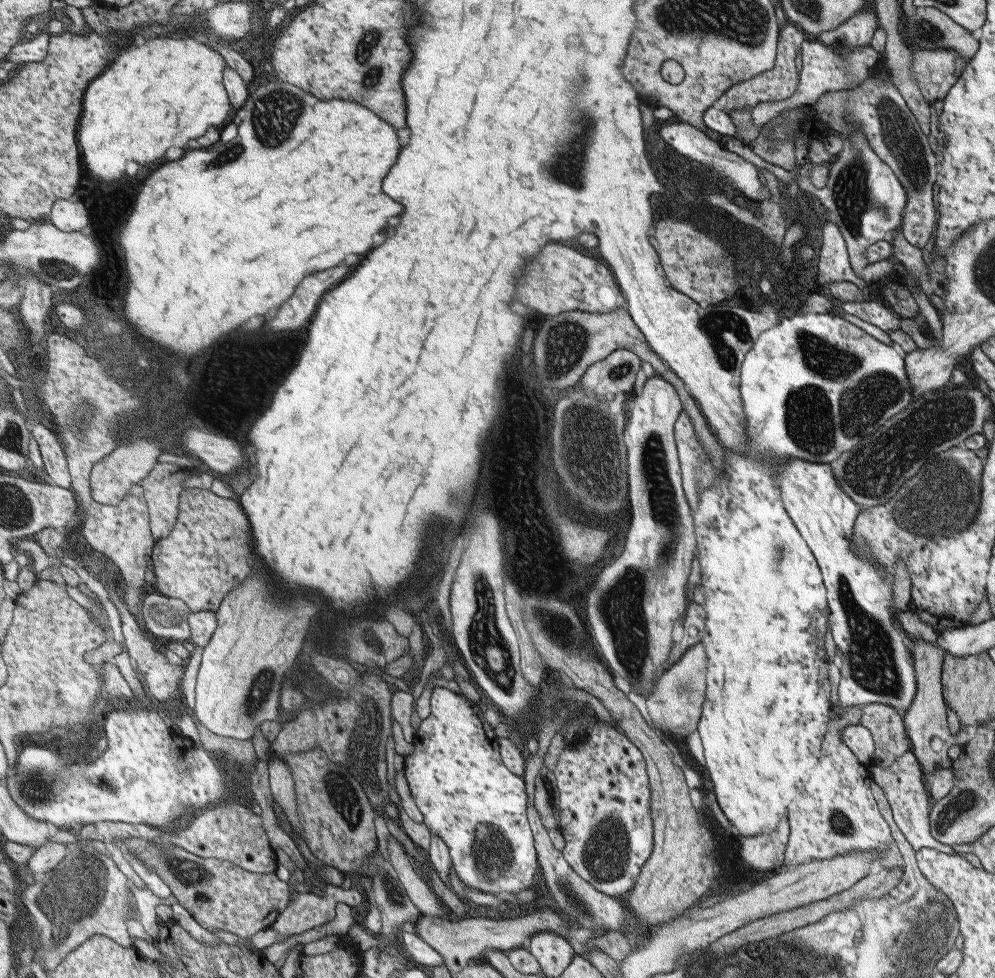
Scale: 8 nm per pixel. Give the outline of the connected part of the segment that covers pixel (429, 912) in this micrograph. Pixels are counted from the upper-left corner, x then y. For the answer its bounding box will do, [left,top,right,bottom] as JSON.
[388,836,448,917]

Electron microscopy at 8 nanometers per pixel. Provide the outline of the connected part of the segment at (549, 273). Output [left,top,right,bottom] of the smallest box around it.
[520,244,628,314]

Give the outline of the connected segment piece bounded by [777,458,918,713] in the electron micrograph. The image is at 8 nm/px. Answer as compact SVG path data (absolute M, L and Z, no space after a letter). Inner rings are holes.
M787 458L779 466L779 471L777 472L777 474L779 474L779 482L780 482L779 488L780 488L780 493L781 493L781 497L783 500L784 508L787 511L787 513L790 514L791 520L794 522L796 529L798 529L801 533L803 533L804 540L808 541L808 546L811 548L813 556L817 560L817 563L820 564L820 570L822 570L822 576L824 576L823 581L824 581L824 584L826 584L826 590L828 590L828 594L826 594L826 596L828 596L828 604L832 604L832 636L834 636L834 642L836 642L836 644L838 644L838 650L840 650L840 652L843 652L843 654L844 654L842 659L840 660L841 661L842 678L840 679L839 687L837 690L837 697L839 698L838 705L841 706L841 708L847 708L847 706L862 706L863 707L864 705L869 705L869 704L887 704L888 706L891 706L892 708L896 708L896 710L898 712L905 713L906 708L908 708L908 706L910 706L910 704L913 703L912 700L915 700L914 694L918 694L916 692L916 679L918 678L918 676L914 676L914 667L915 666L912 666L912 662L910 662L910 660L908 660L908 658L910 658L910 652L908 652L908 648L906 648L906 644L904 644L904 642L902 642L902 634L900 634L900 632L898 632L898 628L896 628L896 626L894 626L894 624L892 624L892 622L894 622L894 620L892 620L892 618L890 618L890 616L892 616L892 614L894 614L894 612L899 612L898 610L894 610L895 606L893 605L893 602L892 602L892 586L890 586L890 584L892 584L892 582L894 582L894 574L895 574L895 570L893 568L894 566L881 566L881 564L872 564L872 561L868 561L868 559L866 559L866 557L857 557L850 551L850 542L852 542L852 539L854 536L855 521L859 518L859 512L863 511L863 506L856 505L856 503L854 503L847 496L847 494L844 493L844 490L840 489L839 482L835 479L834 470L831 468L830 463L826 463L826 464L813 463L812 461L802 460L799 458L793 458L793 459Z

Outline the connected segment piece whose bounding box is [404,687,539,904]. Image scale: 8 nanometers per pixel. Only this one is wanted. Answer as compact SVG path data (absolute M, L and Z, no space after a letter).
M434 687L431 693L431 712L416 729L412 745L413 753L406 755L404 776L411 795L423 814L424 823L434 836L439 836L449 848L453 868L465 886L496 895L505 902L520 904L535 900L534 882L538 861L534 850L534 838L526 812L526 784L504 766L500 750L494 744L492 728L480 720L480 716L466 706L464 695Z

